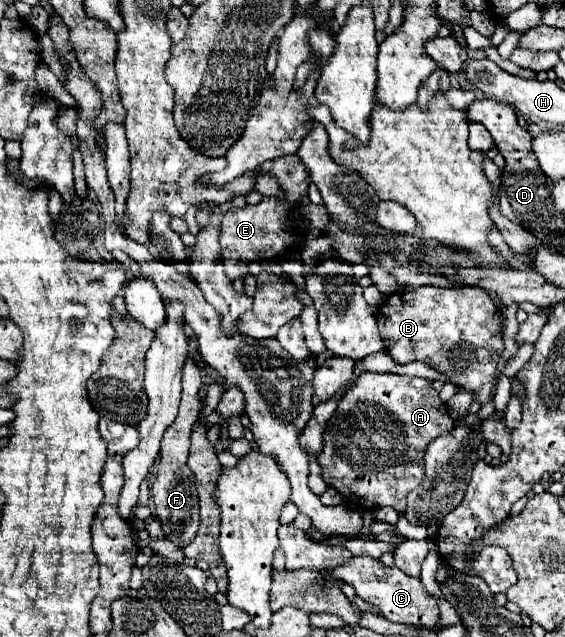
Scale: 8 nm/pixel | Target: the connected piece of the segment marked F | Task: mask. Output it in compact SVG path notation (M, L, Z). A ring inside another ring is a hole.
M193 358L183 366L183 396L179 404L179 414L175 422L167 428L163 442L161 442L161 456L157 466L157 478L151 486L151 498L155 506L155 518L161 520L161 528L167 540L171 540L175 546L185 548L183 544L191 542L197 536L199 528L199 500L197 500L197 488L195 488L195 476L187 468L187 456L189 456L189 438L191 438L191 426L199 418L201 402L199 402L199 386L201 386L201 374L195 366ZM185 538L185 540L183 540Z

